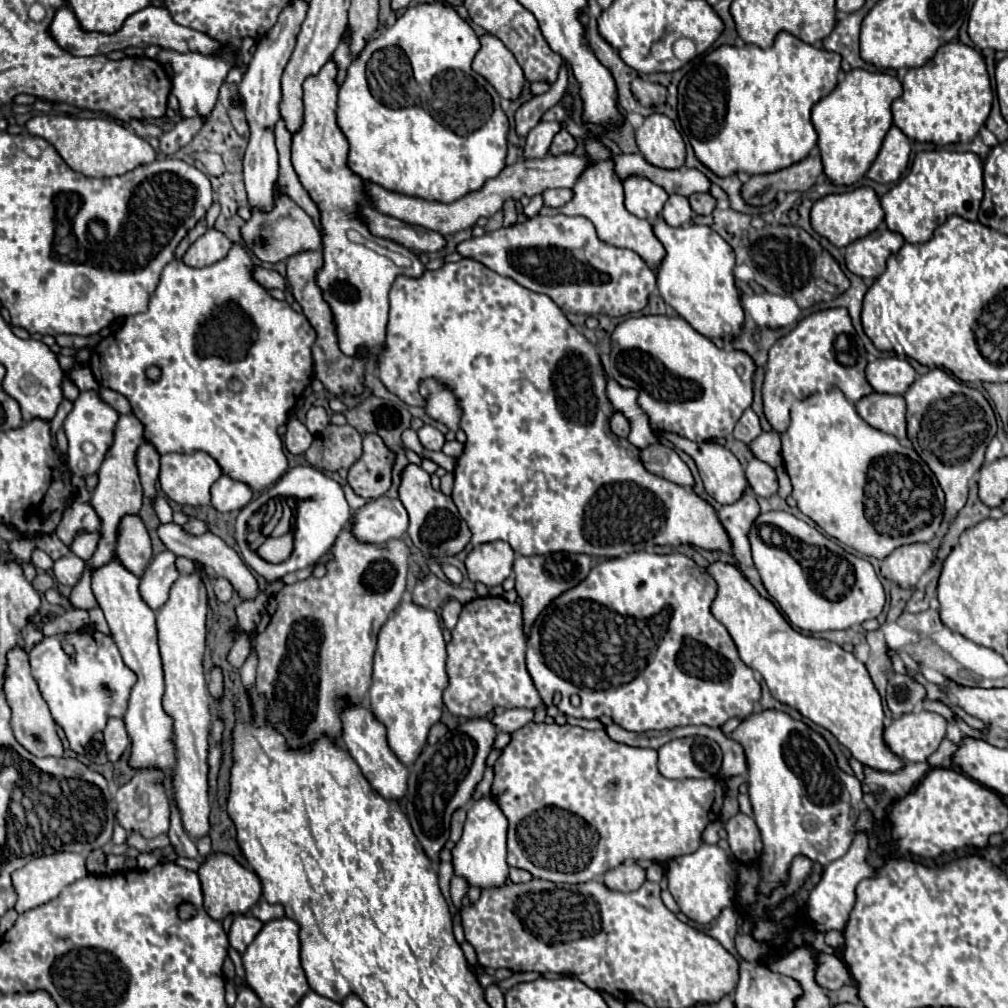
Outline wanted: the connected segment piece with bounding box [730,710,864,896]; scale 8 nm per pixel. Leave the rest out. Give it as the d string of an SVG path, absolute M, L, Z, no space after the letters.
M776 710L746 718L730 738L738 740L746 750L748 794L764 844L758 864L758 894L768 896L784 886L796 856L806 856L822 866L842 858L854 840L852 826L858 812L864 808L862 784L836 766L826 740L804 722Z

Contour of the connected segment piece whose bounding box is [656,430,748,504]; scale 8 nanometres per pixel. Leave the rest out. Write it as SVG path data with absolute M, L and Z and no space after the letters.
M656 430L656 434L660 439L668 438L676 448L680 448L688 456L692 456L692 460L696 462L698 474L700 474L700 478L704 482L704 488L714 500L718 500L720 504L730 504L730 502L736 502L742 496L742 492L748 486L748 482L746 482L746 476L744 476L744 470L742 470L738 458L726 446L716 444L716 442L692 442L688 438L678 436L678 434L662 433L658 430Z

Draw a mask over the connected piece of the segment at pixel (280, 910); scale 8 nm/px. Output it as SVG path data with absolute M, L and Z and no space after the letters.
M264 898L252 906L252 916L262 920L262 922L270 922L276 918L284 916L284 906L282 904L268 904Z

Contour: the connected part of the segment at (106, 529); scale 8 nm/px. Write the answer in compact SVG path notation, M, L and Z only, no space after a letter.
M134 414L120 416L120 420L118 420L118 424L114 428L114 442L108 448L106 458L104 458L104 462L102 462L102 466L98 470L98 486L96 486L96 490L92 492L92 498L90 498L90 506L96 510L96 514L98 514L98 518L102 522L100 524L100 540L98 540L96 552L86 562L82 578L78 580L78 584L70 592L68 602L70 602L72 608L78 608L78 610L98 608L96 596L92 592L92 574L98 568L102 568L102 566L106 566L108 562L114 560L114 556L116 556L116 542L118 542L118 528L120 528L122 518L128 516L128 514L130 516L138 514L140 508L142 508L144 490L142 490L142 484L140 484L138 466L136 466L136 452L138 452L142 442L144 442L144 426L142 426L142 422Z

